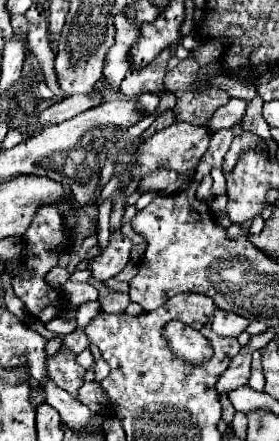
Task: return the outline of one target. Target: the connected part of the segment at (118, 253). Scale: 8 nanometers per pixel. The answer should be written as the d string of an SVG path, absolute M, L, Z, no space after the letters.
M125 182L121 188L121 194L113 202L109 248L103 250L101 256L95 256L89 260L89 270L95 280L107 282L109 278L117 276L129 262L129 254L131 254L133 246L131 246L129 238L123 238L121 224L123 224L123 214L127 208L127 194L133 194L137 190L137 186L139 186L139 182Z

